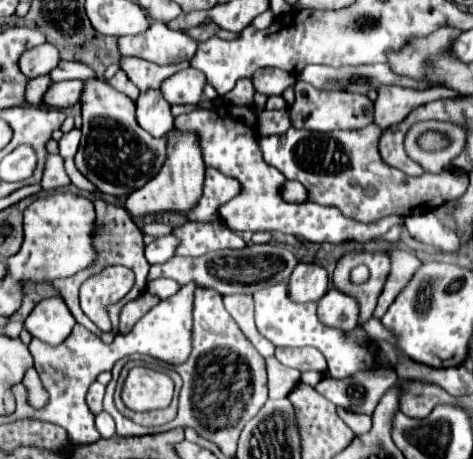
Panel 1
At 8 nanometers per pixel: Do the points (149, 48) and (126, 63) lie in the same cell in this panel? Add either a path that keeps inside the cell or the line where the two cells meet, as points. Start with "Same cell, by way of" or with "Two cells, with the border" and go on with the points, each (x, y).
Two cells, with the border (123, 57), (143, 58), (148, 62), (153, 62), (154, 64), (159, 64), (162, 66), (174, 65), (179, 63), (184, 64)

